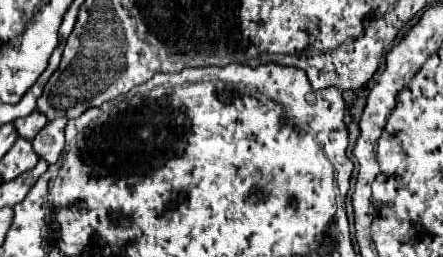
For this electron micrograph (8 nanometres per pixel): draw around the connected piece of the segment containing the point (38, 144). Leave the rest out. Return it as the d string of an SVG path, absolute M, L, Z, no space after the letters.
M58 118L54 122L48 122L38 136L32 142L32 150L46 160L48 164L54 164L60 158L60 152L64 148L64 126L66 126L66 118Z

